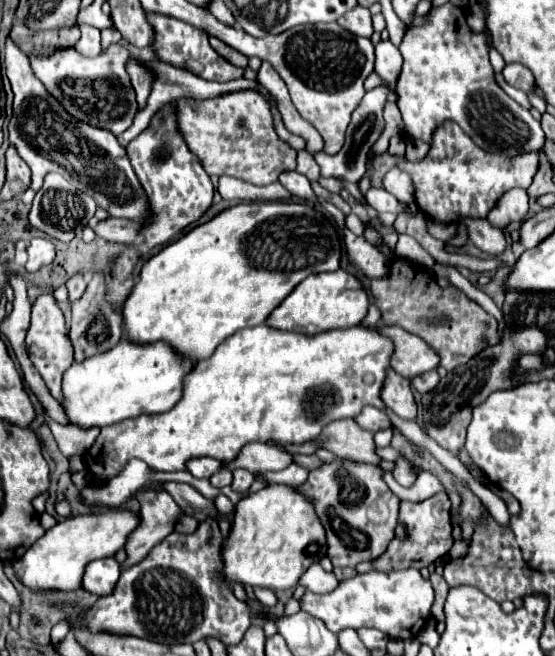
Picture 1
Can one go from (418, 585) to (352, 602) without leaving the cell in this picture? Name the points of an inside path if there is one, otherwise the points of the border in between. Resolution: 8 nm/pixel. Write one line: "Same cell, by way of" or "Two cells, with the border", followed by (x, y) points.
Same cell, by way of (386, 597), (372, 590)

